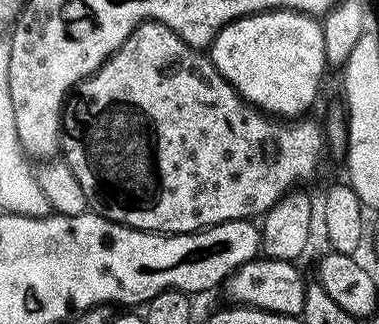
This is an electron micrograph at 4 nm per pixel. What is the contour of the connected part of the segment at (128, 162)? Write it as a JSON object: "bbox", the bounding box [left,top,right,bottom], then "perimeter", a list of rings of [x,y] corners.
{"bbox":[60,22,326,234],"perimeter":[[[141,22],[136,27],[130,37],[122,43],[119,50],[112,53],[105,62],[99,66],[89,78],[83,78],[77,84],[75,90],[68,95],[63,111],[60,115],[60,149],[63,161],[68,163],[69,168],[74,172],[74,176],[78,180],[78,184],[82,184],[82,192],[84,193],[84,201],[95,213],[101,214],[103,218],[109,218],[112,222],[121,222],[124,226],[133,226],[135,230],[151,230],[154,234],[193,234],[195,230],[206,230],[210,226],[217,226],[223,222],[233,222],[234,220],[259,219],[265,215],[272,206],[283,200],[285,194],[295,191],[301,184],[299,182],[308,182],[320,170],[320,161],[324,158],[324,146],[326,147],[326,130],[323,125],[320,126],[312,119],[312,116],[304,116],[299,120],[281,120],[275,116],[269,116],[264,111],[259,110],[257,106],[250,105],[234,87],[229,84],[224,77],[218,72],[218,68],[213,64],[211,57],[203,49],[186,44],[186,40],[182,40],[182,36],[178,36],[170,28],[166,28],[166,24],[161,22]]]}

